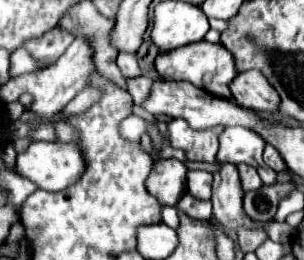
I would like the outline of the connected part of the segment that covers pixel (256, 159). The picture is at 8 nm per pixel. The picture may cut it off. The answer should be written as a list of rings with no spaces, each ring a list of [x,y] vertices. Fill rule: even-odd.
[[[225,127],[221,133],[221,145],[217,153],[219,163],[247,163],[253,165],[265,185],[277,183],[277,173],[263,163],[265,141],[247,127]]]

